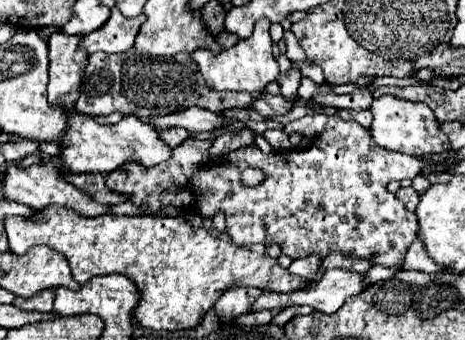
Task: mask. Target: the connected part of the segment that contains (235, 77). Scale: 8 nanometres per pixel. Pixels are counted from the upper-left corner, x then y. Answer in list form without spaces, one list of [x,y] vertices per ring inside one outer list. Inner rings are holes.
[[[257,21],[253,35],[249,39],[241,39],[237,45],[223,49],[221,53],[209,53],[209,49],[197,49],[193,53],[193,59],[199,65],[199,71],[209,85],[209,89],[215,91],[263,91],[267,83],[277,81],[279,77],[279,63],[271,53],[271,35],[269,35],[271,21]]]

